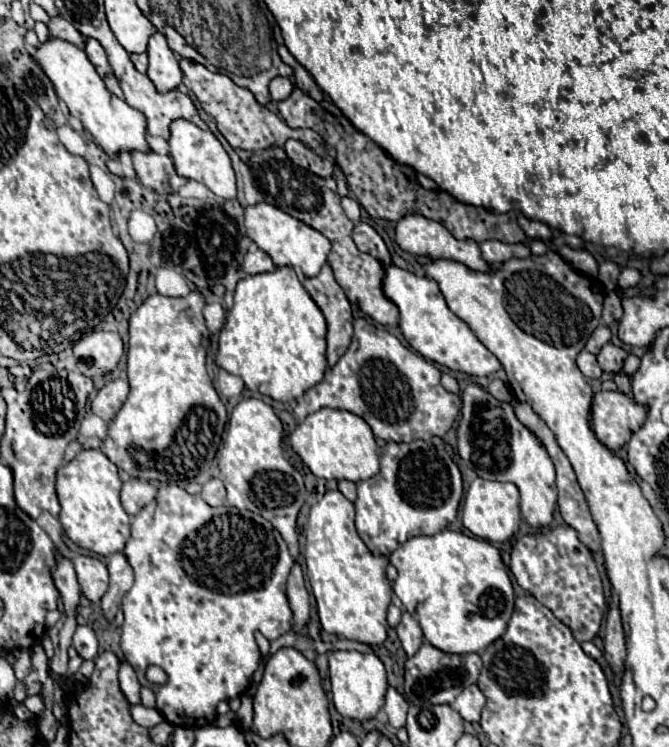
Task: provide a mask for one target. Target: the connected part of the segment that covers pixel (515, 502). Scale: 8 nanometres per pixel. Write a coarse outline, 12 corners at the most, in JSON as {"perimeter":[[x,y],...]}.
{"perimeter":[[478,477],[465,493],[462,523],[504,543],[522,521],[513,483]]}

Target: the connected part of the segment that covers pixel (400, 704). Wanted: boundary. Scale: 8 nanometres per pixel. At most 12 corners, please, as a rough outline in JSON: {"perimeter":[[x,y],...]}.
{"perimeter":[[388,687],[384,711],[394,729],[406,725],[408,703]]}

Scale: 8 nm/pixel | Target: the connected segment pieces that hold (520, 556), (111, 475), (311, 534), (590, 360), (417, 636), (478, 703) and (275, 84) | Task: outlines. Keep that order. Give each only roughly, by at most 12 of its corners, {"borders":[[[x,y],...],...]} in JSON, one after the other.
{"borders":[[[574,529],[520,537],[510,571],[580,643],[606,613]],[[84,449],[56,473],[60,523],[98,555],[124,549],[118,467]],[[340,491],[310,509],[306,567],[328,633],[386,641],[382,555]],[[582,351],[576,359],[584,377],[600,379],[604,371],[598,367],[596,355]],[[406,609],[396,627],[406,655],[420,649],[422,635],[418,621]],[[466,687],[452,707],[464,721],[480,721],[486,697]],[[286,77],[270,83],[270,97],[284,101],[290,97],[294,83]]]}

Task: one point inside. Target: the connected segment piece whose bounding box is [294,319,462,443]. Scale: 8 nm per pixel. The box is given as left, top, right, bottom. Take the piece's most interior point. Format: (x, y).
(377, 376)

